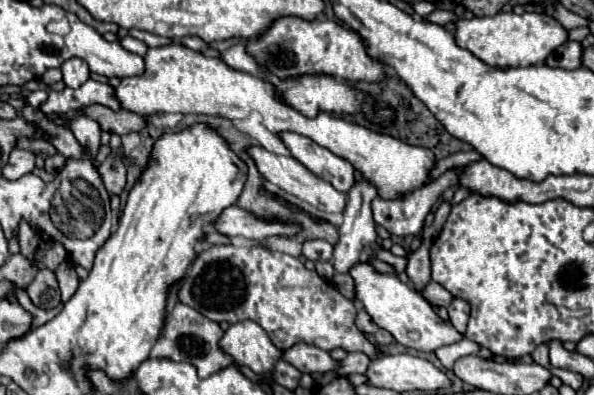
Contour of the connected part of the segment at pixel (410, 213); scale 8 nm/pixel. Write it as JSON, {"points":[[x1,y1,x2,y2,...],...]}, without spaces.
{"points":[[447,170,441,178,417,188,413,192,403,194,401,198,373,200,373,219,375,223,387,229,389,234,407,236,407,234,421,234,425,216,429,214,433,202,445,192,447,188,457,184,457,174]]}

